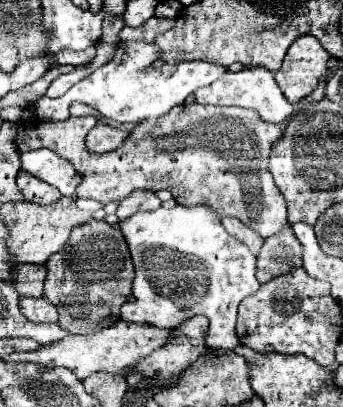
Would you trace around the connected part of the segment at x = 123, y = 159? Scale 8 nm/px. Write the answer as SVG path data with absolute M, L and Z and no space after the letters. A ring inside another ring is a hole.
M186 103L178 105L158 119L142 121L124 145L112 153L90 155L84 147L88 135L88 115L68 117L66 121L54 121L40 127L20 127L18 147L20 151L48 147L68 159L82 175L76 187L76 197L90 197L102 205L110 201L122 201L136 189L166 189L172 197L186 207L206 203L220 217L236 217L262 239L282 231L286 221L284 197L274 185L268 171L268 155L272 143L280 139L282 129L274 123L264 123L254 111L242 107L218 107ZM184 131L196 131L184 137ZM238 131L250 131L248 149L246 139ZM250 185L250 197L244 197ZM188 195L188 197L184 197Z

